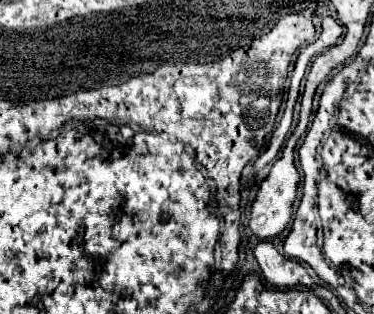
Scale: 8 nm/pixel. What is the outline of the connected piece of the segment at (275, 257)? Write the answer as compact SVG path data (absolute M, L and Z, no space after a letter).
M271 242L257 244L253 252L255 252L255 258L259 262L259 268L261 268L267 284L271 284L275 288L293 288L297 284L311 288L311 290L317 288L315 280L307 272L307 268L301 262L279 254Z

